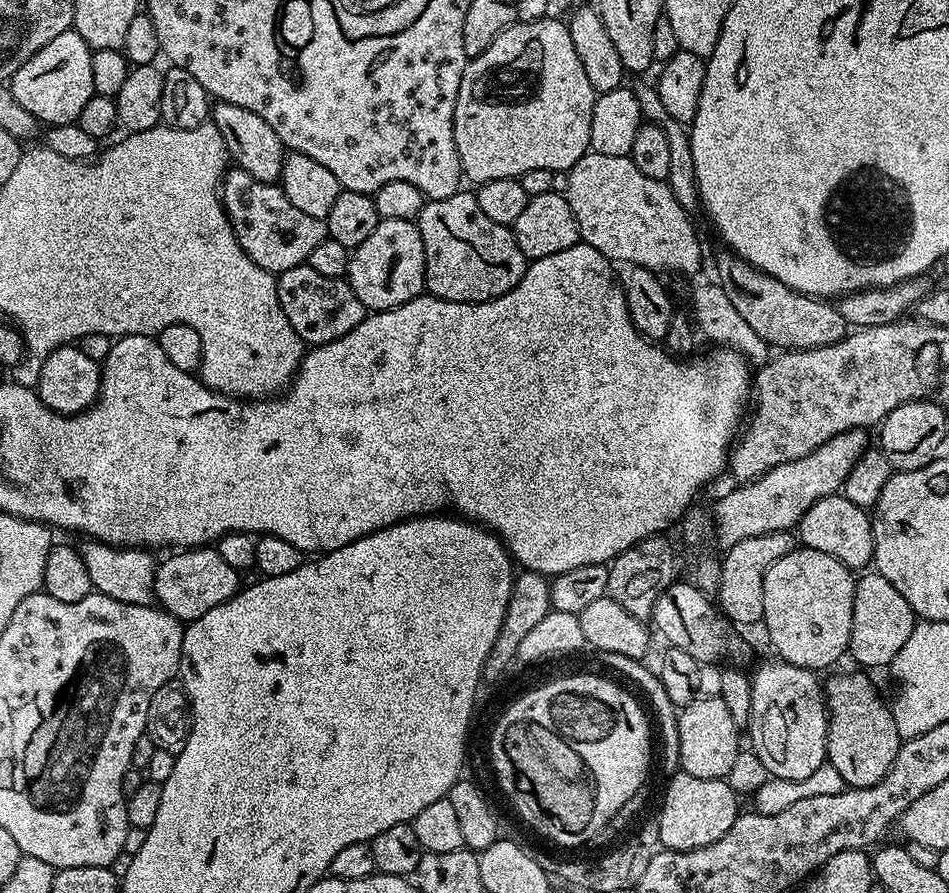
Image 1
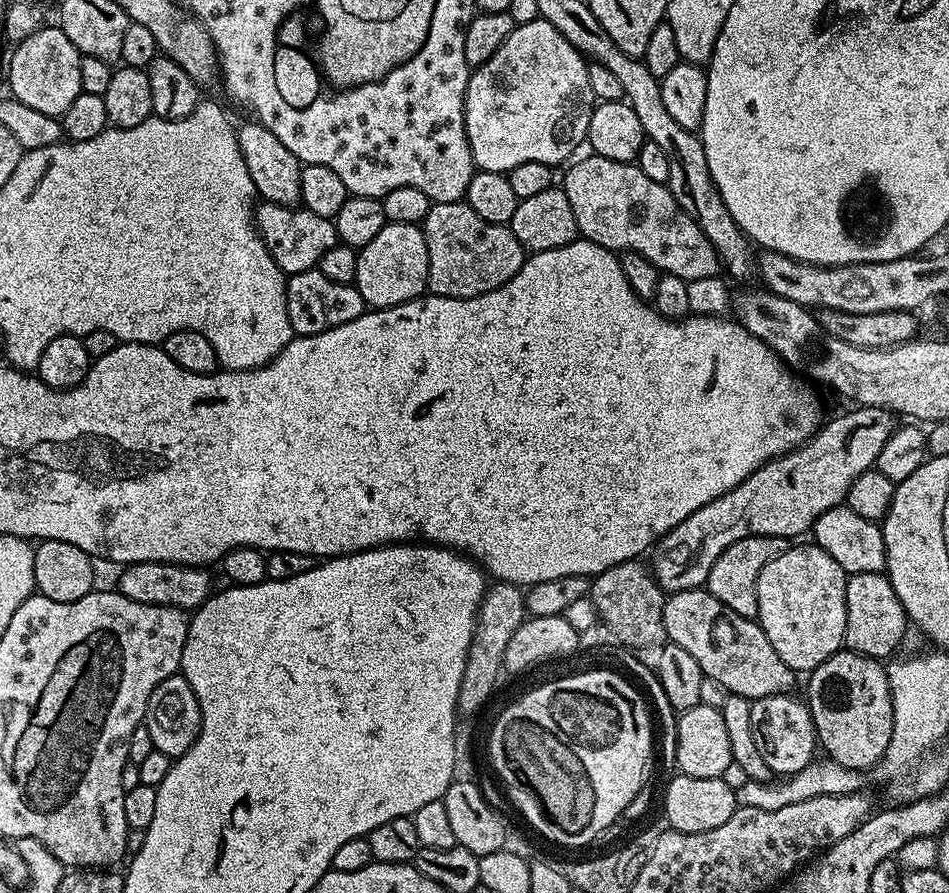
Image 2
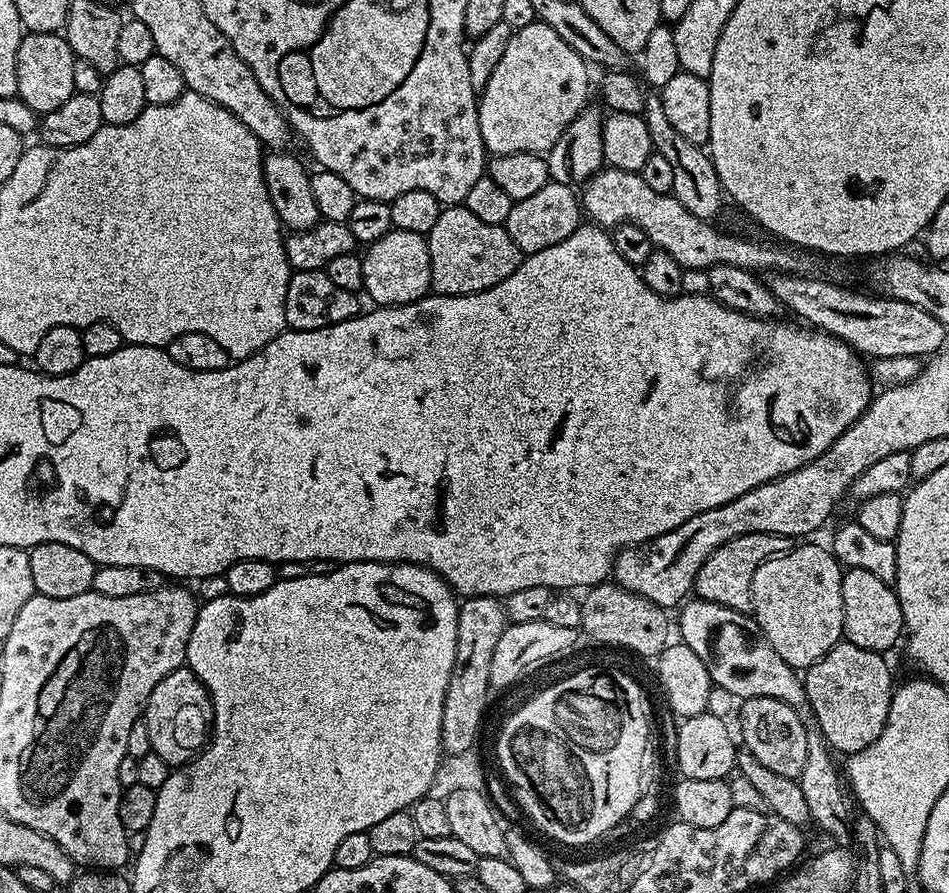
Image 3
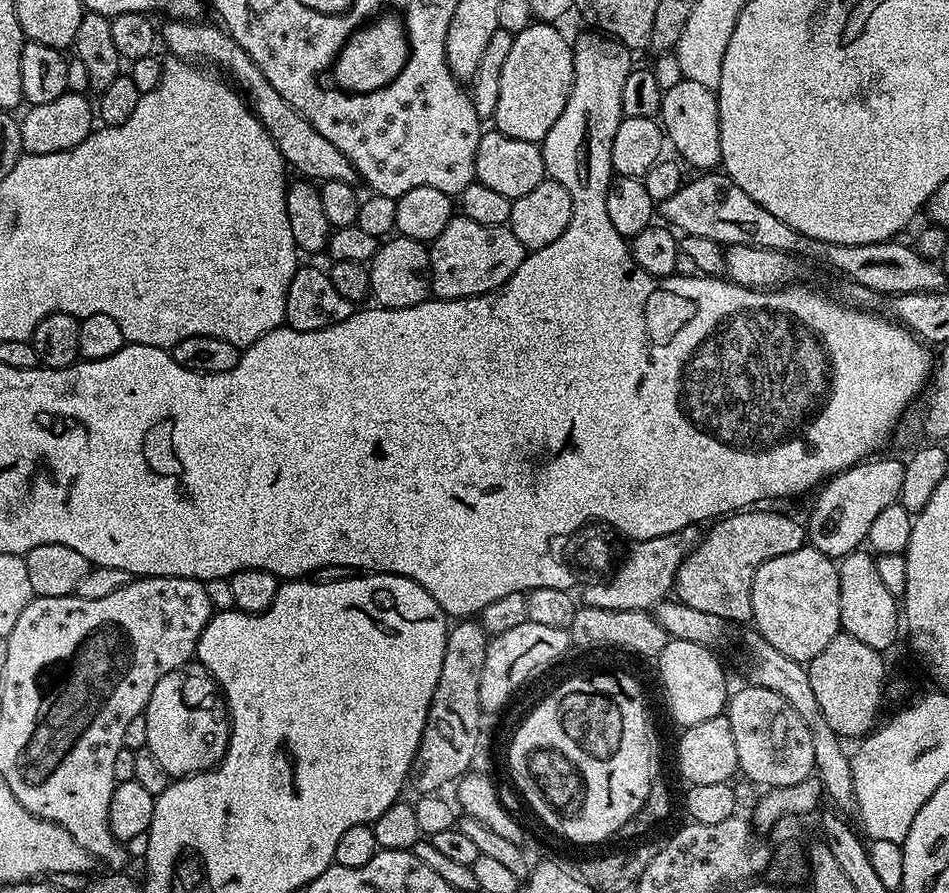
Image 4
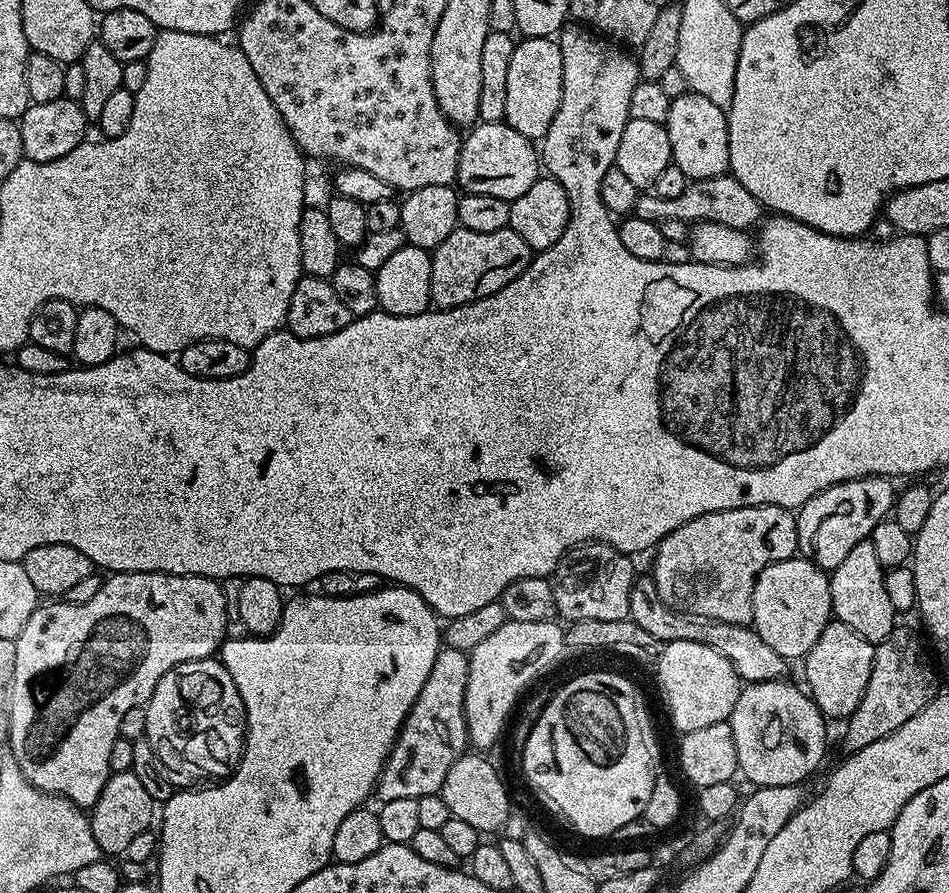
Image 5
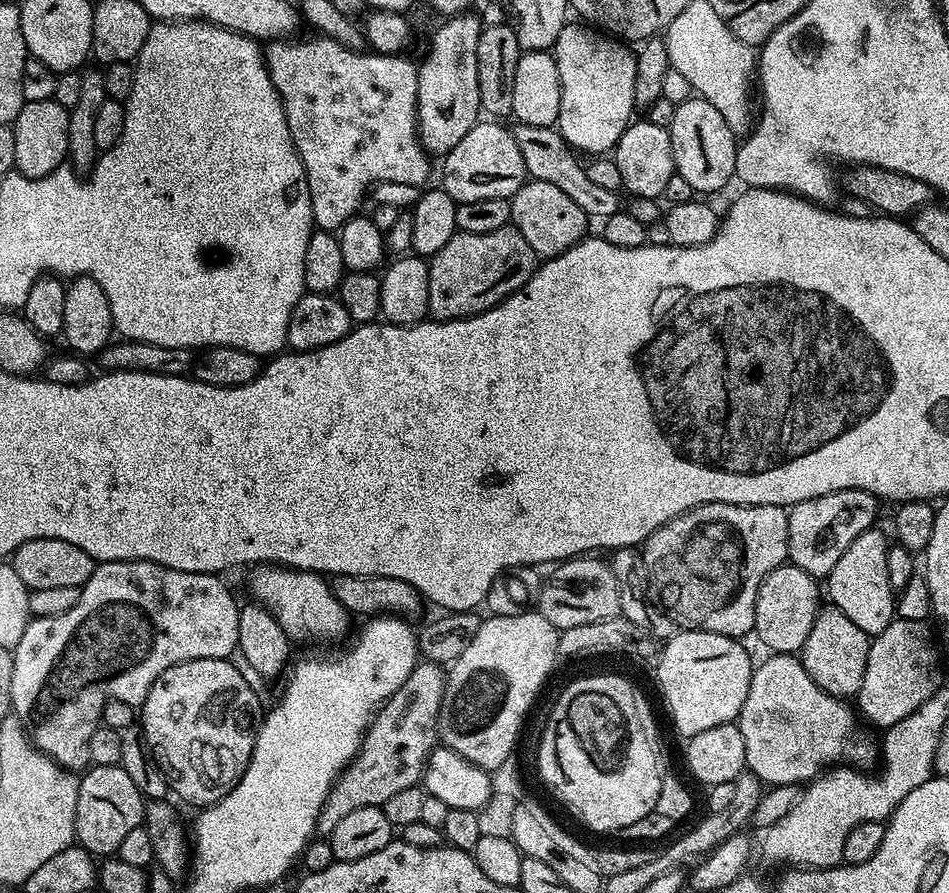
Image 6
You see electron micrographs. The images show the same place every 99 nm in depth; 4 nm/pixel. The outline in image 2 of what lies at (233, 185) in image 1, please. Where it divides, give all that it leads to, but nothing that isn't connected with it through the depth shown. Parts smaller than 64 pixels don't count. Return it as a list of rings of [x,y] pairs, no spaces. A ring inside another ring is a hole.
[[[266,200],[255,205],[254,219],[256,232],[262,238],[270,258],[274,258],[276,265],[288,276],[317,267],[322,254],[338,242],[335,223],[329,217],[314,214],[303,206],[287,208]]]

